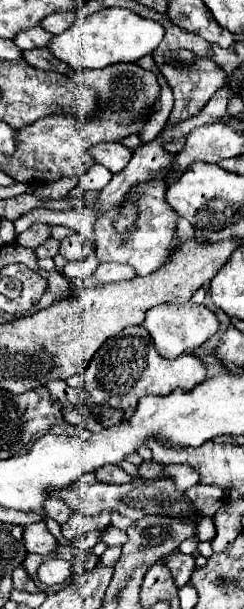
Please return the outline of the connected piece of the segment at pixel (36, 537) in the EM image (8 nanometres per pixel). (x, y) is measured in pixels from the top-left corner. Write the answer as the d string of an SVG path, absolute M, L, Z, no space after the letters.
M40 521L40 523L32 523L32 525L24 527L24 545L26 545L28 553L48 555L56 549L58 543L56 543L54 535L48 531L46 523Z

